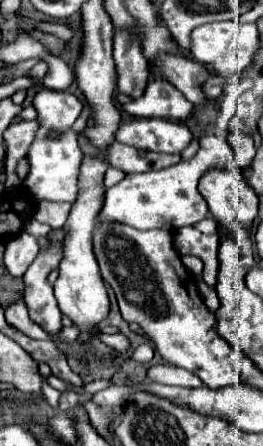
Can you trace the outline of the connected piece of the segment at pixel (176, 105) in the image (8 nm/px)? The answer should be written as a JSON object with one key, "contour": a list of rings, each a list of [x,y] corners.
{"contour":[[[150,79],[142,99],[122,105],[122,111],[134,117],[164,117],[182,123],[194,117],[194,105],[172,83],[162,79]]]}

